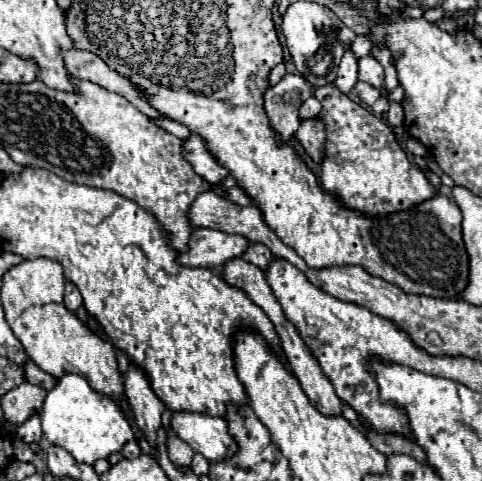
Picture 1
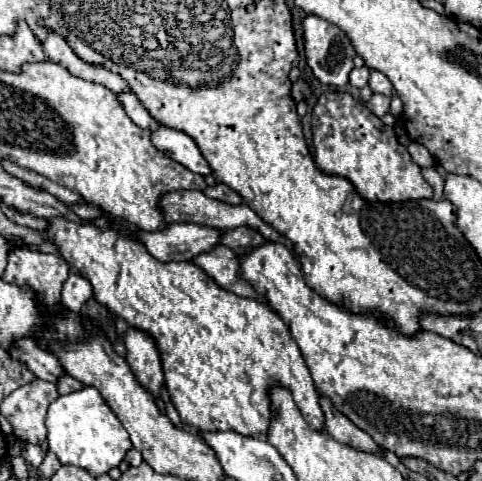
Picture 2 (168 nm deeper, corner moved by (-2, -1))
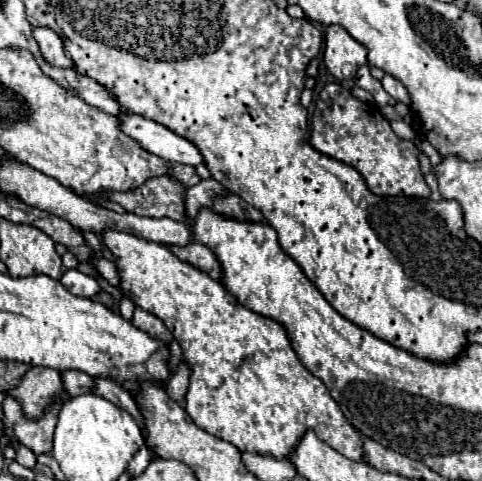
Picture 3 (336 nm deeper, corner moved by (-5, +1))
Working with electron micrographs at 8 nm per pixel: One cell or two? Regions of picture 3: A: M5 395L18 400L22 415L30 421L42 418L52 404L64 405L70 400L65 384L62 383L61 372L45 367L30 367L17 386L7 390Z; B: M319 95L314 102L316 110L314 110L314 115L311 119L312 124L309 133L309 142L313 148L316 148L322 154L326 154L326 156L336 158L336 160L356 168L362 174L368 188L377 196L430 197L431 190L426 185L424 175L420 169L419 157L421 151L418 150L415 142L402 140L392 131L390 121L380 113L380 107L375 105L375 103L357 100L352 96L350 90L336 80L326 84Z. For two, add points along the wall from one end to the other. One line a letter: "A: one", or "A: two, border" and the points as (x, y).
A: one
B: one

